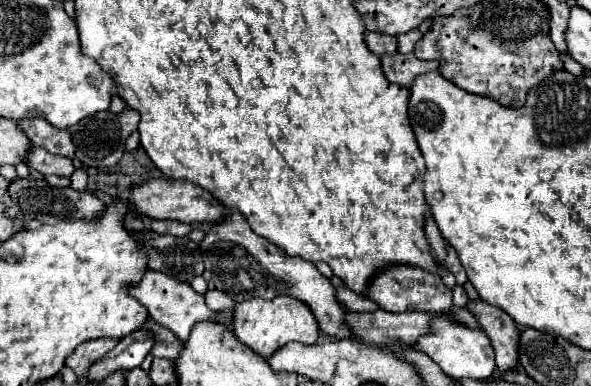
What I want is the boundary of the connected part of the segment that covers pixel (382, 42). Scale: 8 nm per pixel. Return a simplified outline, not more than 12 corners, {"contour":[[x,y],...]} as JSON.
{"contour":[[367,31],[367,47],[379,57],[397,51],[397,39]]}

